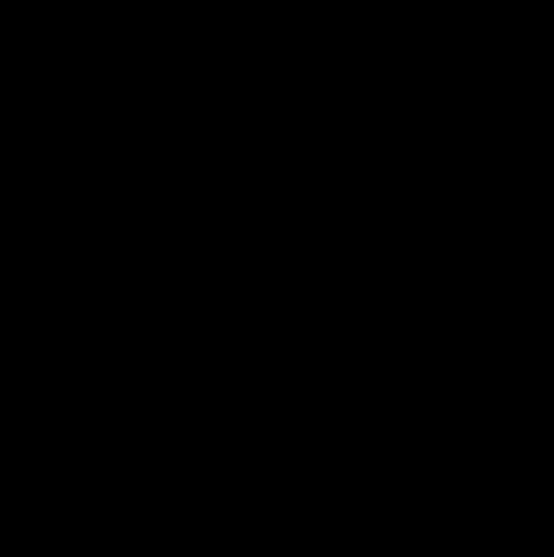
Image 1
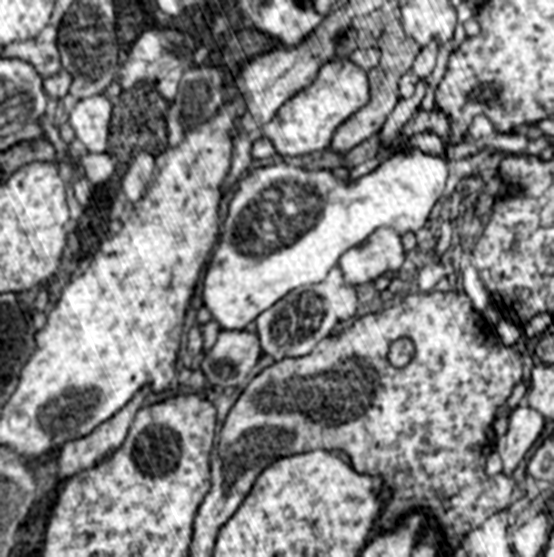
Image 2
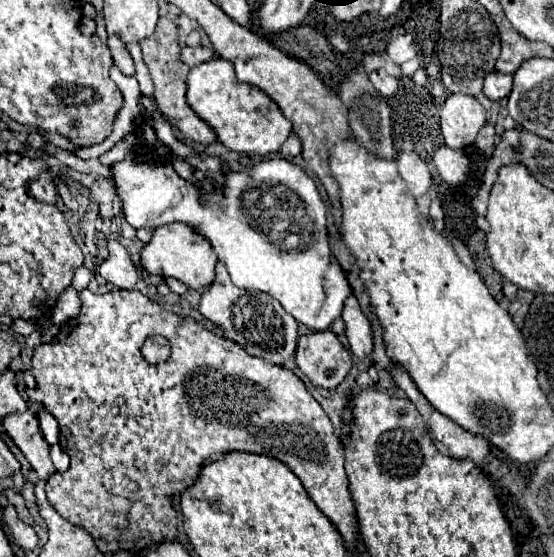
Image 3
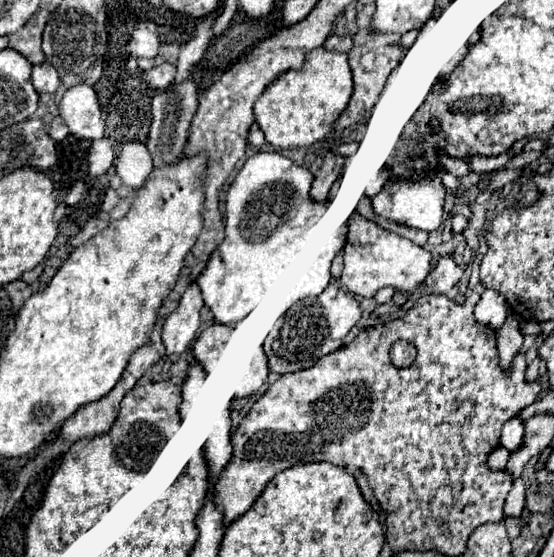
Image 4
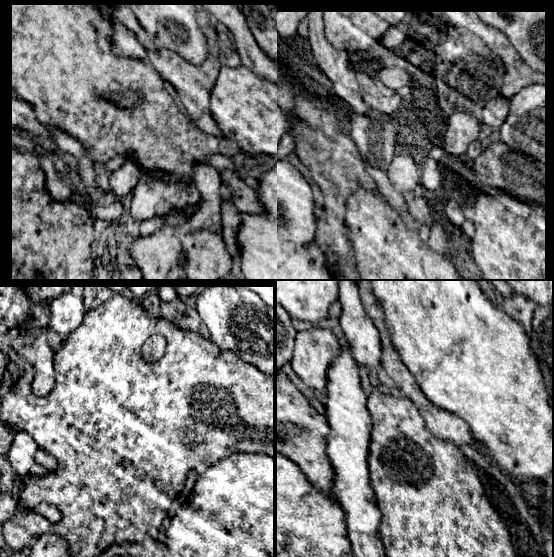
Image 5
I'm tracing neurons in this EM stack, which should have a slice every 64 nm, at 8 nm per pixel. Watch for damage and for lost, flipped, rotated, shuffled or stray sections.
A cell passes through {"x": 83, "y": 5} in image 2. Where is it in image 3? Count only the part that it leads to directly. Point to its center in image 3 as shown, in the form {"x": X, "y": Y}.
{"x": 469, "y": 44}

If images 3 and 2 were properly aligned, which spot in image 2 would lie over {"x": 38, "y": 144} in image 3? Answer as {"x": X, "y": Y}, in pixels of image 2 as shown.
{"x": 515, "y": 144}

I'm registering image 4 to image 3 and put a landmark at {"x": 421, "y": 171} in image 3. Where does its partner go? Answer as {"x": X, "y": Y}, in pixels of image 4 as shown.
{"x": 125, "y": 166}

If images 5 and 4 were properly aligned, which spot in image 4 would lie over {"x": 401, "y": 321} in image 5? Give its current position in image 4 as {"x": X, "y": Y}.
{"x": 138, "y": 310}

